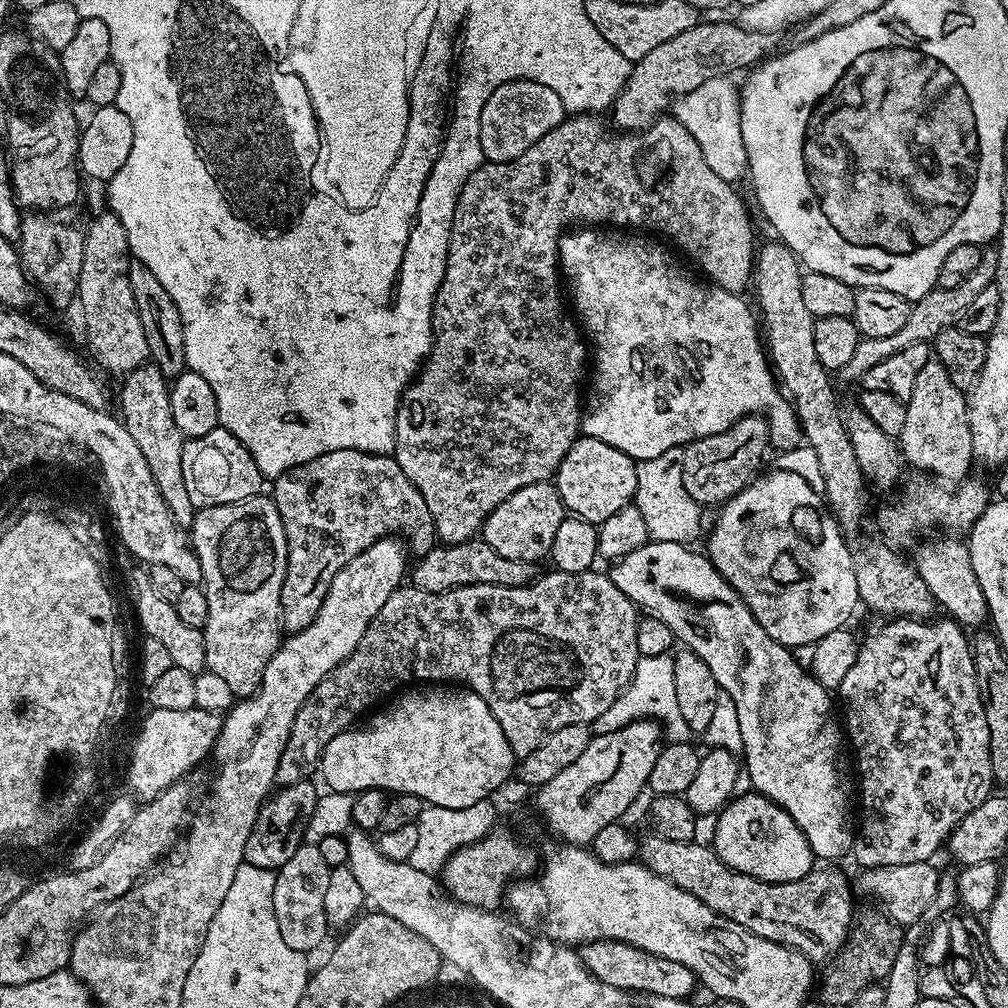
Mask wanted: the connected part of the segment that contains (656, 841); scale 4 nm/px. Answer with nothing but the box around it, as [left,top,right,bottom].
[638,834,854,958]

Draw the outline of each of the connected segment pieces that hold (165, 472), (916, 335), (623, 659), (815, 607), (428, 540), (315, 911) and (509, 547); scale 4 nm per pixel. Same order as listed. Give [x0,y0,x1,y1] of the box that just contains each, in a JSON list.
[[119,362,198,529],[838,246,998,381],[286,570,641,777],[706,470,860,650],[270,450,437,633],[274,842,332,954],[482,480,566,564]]

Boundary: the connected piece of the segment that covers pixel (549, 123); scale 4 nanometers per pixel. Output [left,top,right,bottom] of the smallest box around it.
[480,80,565,164]

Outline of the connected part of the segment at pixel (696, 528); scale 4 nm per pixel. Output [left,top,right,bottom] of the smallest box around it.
[633,448,702,543]

